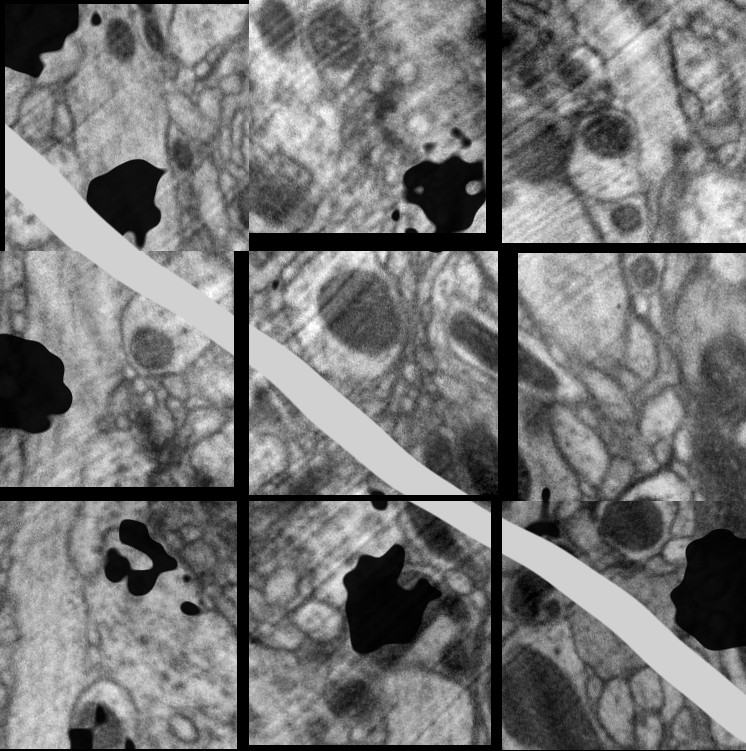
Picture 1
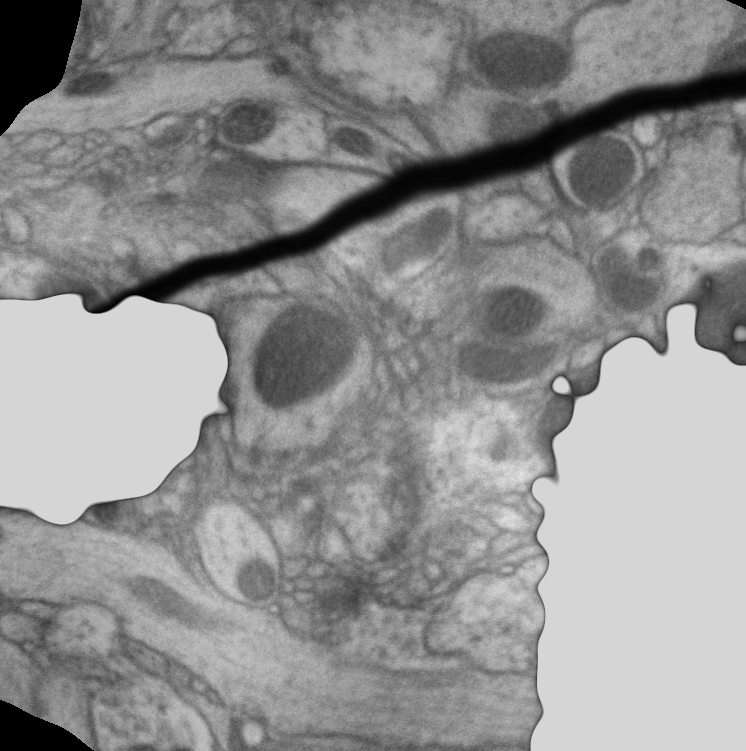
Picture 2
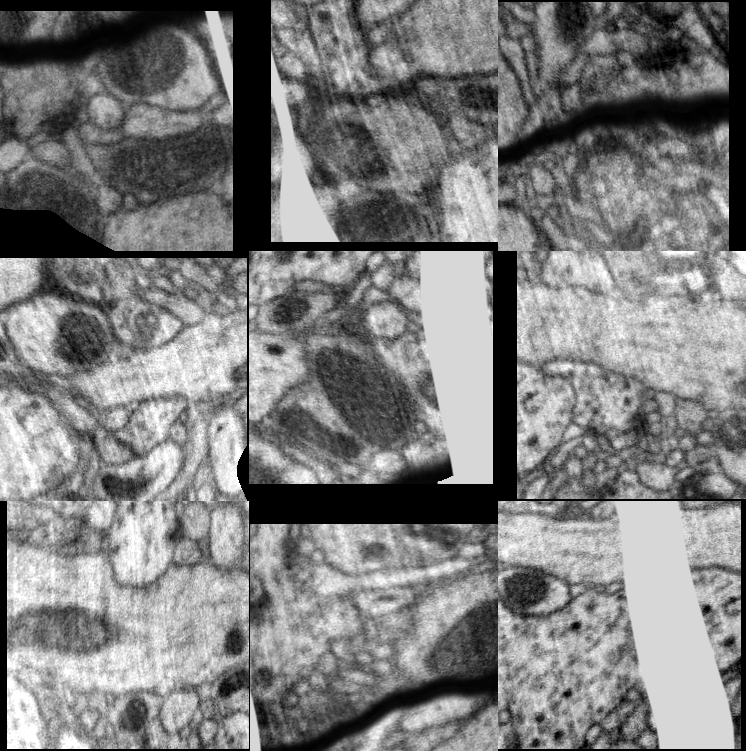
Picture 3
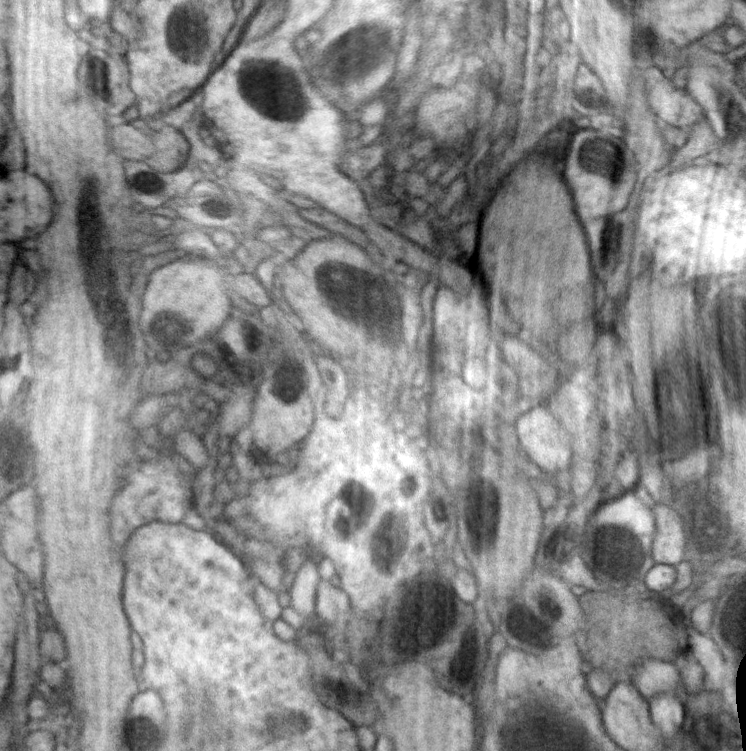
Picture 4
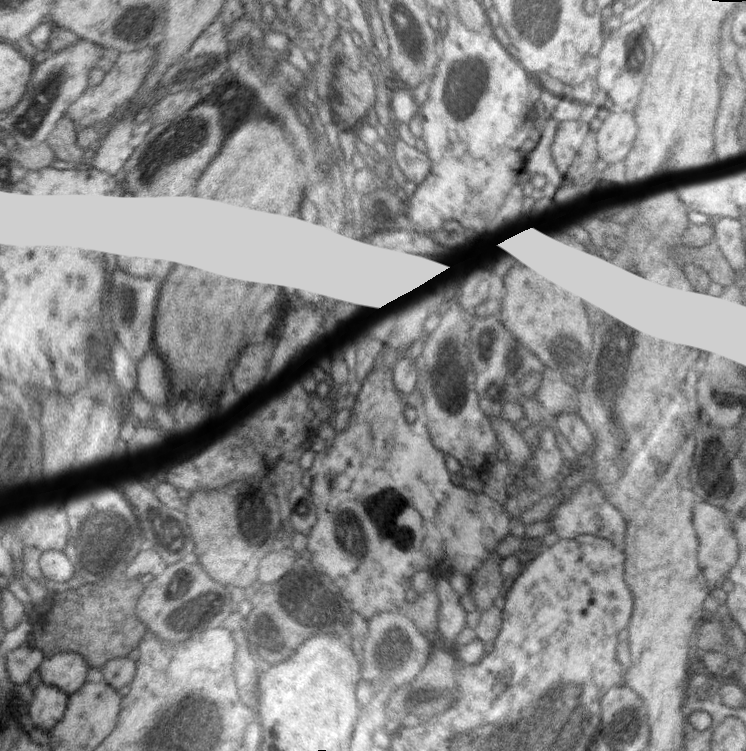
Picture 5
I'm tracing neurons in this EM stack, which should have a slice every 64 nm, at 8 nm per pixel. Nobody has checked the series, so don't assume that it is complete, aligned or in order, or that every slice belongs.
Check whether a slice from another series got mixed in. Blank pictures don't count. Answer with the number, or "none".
none

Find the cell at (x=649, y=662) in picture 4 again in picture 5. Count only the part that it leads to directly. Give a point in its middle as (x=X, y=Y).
(x=65, y=671)

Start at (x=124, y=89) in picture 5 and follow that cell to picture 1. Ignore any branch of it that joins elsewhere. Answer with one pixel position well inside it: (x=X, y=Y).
(x=703, y=67)

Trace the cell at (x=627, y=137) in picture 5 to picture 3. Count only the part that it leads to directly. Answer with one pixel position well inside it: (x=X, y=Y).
(x=175, y=710)

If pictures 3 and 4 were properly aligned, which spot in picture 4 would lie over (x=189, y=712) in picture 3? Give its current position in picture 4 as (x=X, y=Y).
(x=136, y=132)

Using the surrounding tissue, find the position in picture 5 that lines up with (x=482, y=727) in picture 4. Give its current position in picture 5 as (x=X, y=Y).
(x=251, y=696)

